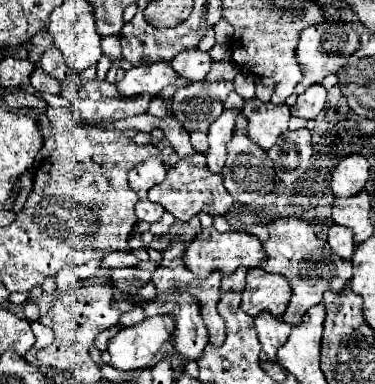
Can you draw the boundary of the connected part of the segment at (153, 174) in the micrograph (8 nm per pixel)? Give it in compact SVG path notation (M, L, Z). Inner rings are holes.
M148 157L140 165L136 165L134 169L128 171L128 183L130 183L132 191L138 193L140 199L146 199L150 187L154 183L160 183L164 179L164 175L166 175L164 161L160 157Z

